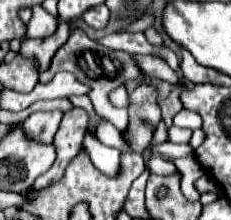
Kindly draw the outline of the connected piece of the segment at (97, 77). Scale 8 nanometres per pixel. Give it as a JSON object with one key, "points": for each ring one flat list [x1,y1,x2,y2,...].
{"points":[[71,28,69,30,69,40,59,48,59,52,53,56,51,60,51,66,49,66,49,72,43,72,39,76,39,82,49,82,57,72,61,70,67,70,71,74,75,74,75,78,87,86,91,86,91,92,89,92,89,98,95,106,95,112,103,118,107,118,117,130,125,132,127,128,127,114,125,114,125,108,113,108,107,100,107,94,125,84,127,80,133,80,137,74,139,74,139,68,137,64,133,62,131,54,129,52,117,52,117,50,111,50,111,48,105,48,101,46,99,42,91,40,81,28]]}

